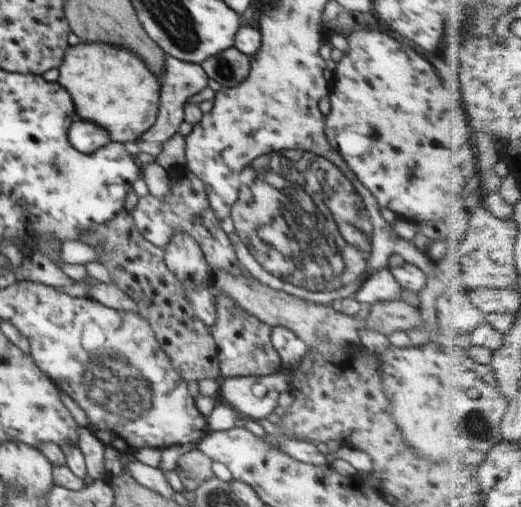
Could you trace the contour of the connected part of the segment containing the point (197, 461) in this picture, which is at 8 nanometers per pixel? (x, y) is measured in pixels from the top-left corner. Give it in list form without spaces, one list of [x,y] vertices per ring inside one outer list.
[[[195,448],[179,457],[175,471],[185,481],[185,485],[193,483],[195,487],[199,487],[214,476],[211,463],[212,460],[207,455]]]

